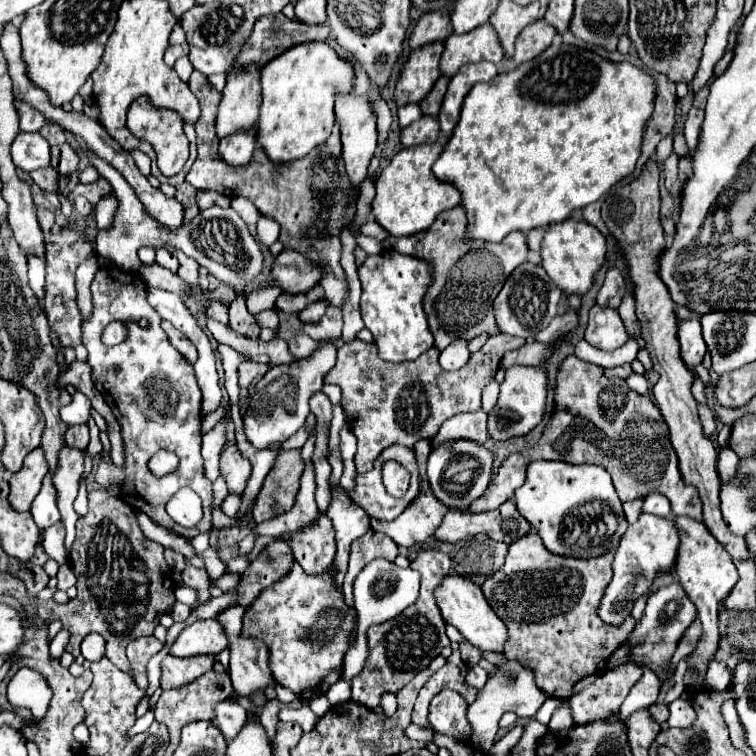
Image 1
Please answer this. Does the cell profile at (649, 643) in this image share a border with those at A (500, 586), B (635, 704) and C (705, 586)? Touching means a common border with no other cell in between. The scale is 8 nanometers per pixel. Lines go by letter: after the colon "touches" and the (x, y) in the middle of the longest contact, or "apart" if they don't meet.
A: touches (631, 631)
B: touches (652, 671)
C: touches (687, 596)

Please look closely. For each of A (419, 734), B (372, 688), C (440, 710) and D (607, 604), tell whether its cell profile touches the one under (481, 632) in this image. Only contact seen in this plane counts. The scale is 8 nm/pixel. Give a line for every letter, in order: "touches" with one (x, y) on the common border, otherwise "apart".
A: apart
B: touches (435, 599)
C: apart
D: apart

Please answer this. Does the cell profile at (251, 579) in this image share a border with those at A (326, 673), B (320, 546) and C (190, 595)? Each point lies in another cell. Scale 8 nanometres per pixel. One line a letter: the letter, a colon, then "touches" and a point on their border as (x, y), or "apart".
A: touches (271, 585)
B: touches (291, 550)
C: apart

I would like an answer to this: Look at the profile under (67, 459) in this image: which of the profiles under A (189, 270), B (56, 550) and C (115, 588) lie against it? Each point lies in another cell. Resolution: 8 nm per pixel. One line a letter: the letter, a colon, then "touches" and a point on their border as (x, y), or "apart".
A: apart
B: touches (64, 536)
C: touches (75, 536)

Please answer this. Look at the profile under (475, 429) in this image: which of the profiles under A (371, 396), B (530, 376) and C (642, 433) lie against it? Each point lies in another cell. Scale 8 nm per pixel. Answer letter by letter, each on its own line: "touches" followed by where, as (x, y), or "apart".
A: touches (454, 416)
B: touches (486, 425)
C: apart

